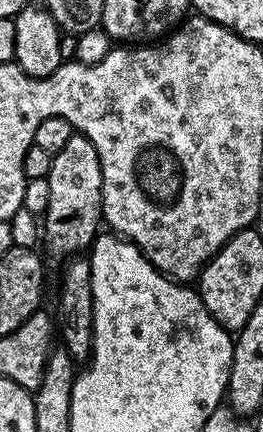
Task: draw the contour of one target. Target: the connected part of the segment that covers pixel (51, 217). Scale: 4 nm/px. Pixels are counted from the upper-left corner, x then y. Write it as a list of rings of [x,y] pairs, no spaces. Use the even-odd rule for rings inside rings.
[[[80,134],[73,135],[71,142],[67,142],[67,146],[53,156],[47,179],[51,186],[51,198],[47,198],[47,210],[43,213],[43,244],[45,240],[53,256],[76,257],[97,239],[97,227],[103,224],[103,170],[92,142]]]

